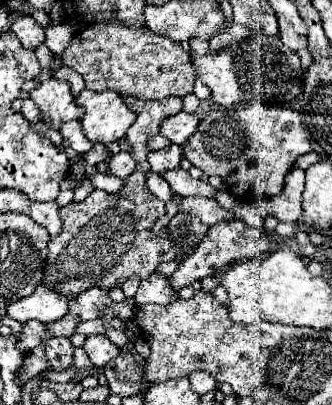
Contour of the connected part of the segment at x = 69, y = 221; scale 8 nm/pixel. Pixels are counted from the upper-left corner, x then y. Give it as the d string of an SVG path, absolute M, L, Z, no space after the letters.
M134 96L124 98L128 108L136 112L136 122L126 132L130 142L130 154L136 160L134 172L124 178L124 186L116 194L104 190L94 190L84 202L70 202L60 208L62 216L62 236L56 236L48 244L48 264L44 270L44 284L50 288L62 288L70 296L98 286L110 290L120 286L130 276L148 278L158 264L170 262L180 256L184 250L170 240L168 228L162 228L158 236L152 234L154 222L166 214L166 204L158 200L146 186L146 176L150 172L148 164L148 138L160 132L164 118L174 116L182 110L182 98L164 98L164 100L138 100Z

